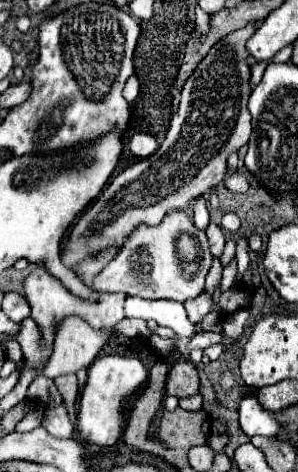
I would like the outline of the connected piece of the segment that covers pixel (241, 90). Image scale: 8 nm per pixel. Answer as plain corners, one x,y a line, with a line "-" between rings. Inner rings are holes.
253,24
235,30
219,40
199,62
183,86
179,110
173,114
167,136
157,152
117,174
71,228
69,244
61,244
61,260
67,268
75,268
89,252
97,252
105,244
123,248
139,224
159,224
167,212
183,210
193,198
207,194
223,182
229,154
247,144
251,136
251,114
247,110
251,90
245,44
253,32

